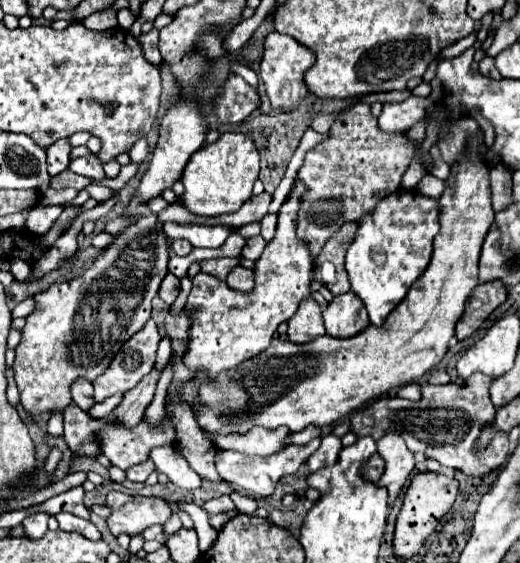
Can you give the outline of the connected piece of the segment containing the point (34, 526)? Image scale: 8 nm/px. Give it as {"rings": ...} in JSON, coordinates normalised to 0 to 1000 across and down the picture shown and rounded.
{"rings":[[[71,909],[71,913],[60,913],[44,924],[44,934],[48,934],[48,952],[52,956],[79,956],[87,945],[90,945],[90,924],[94,924],[94,913],[87,909]]]}

